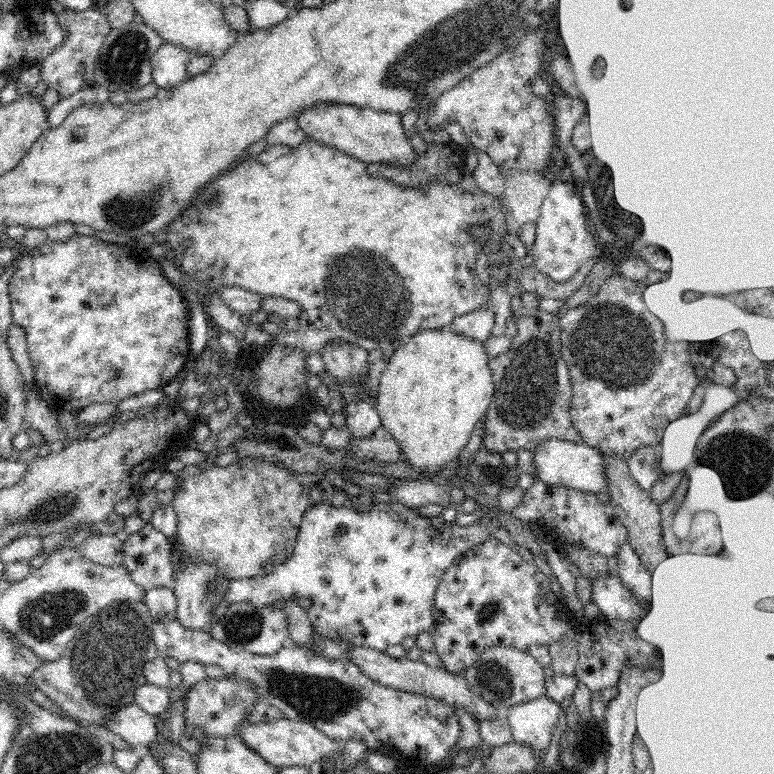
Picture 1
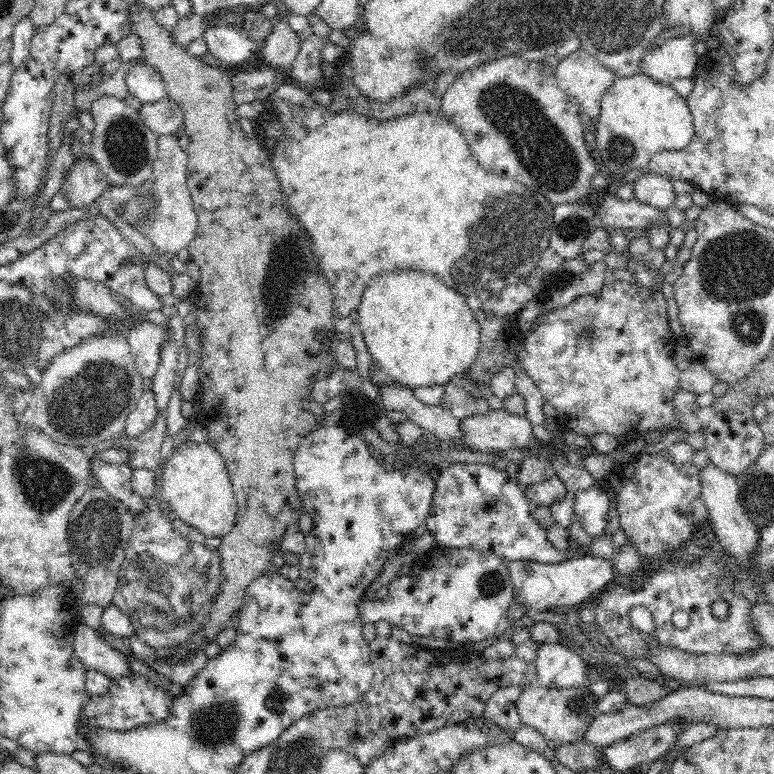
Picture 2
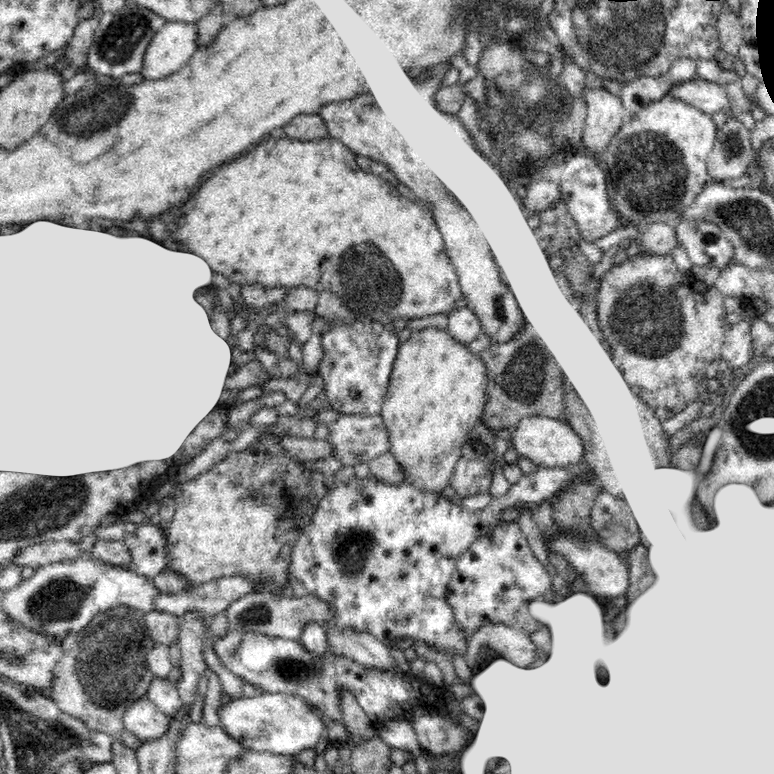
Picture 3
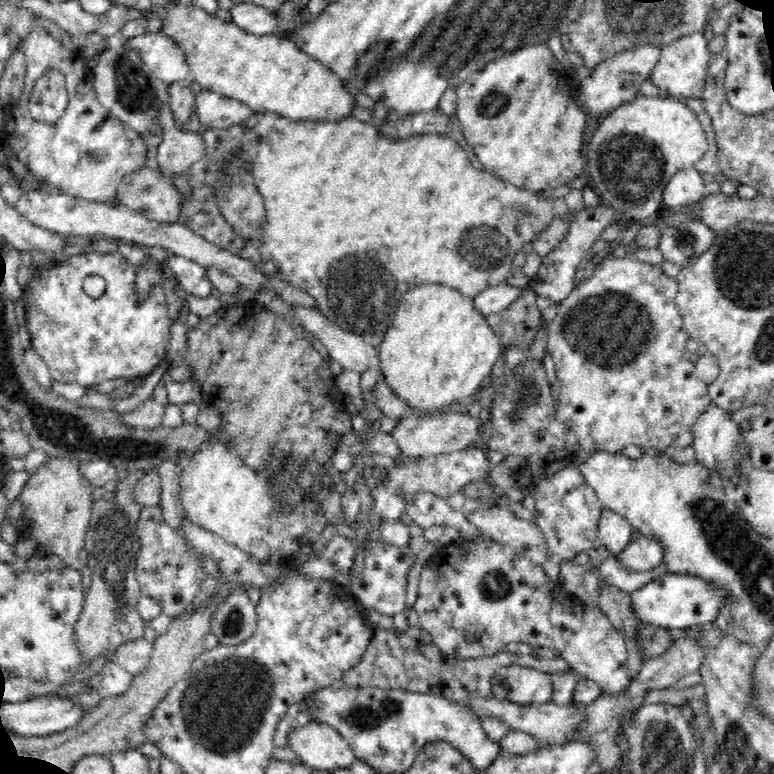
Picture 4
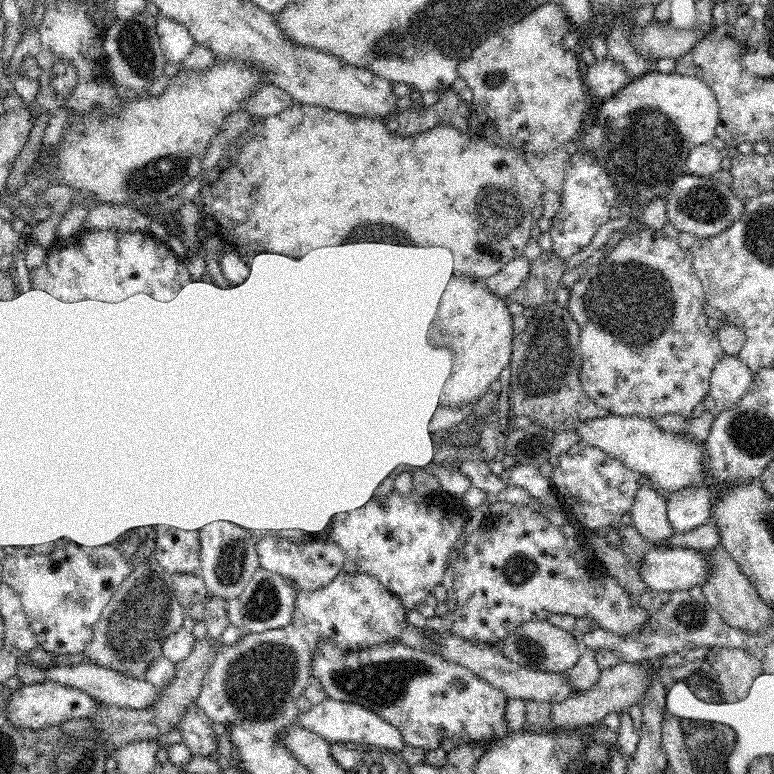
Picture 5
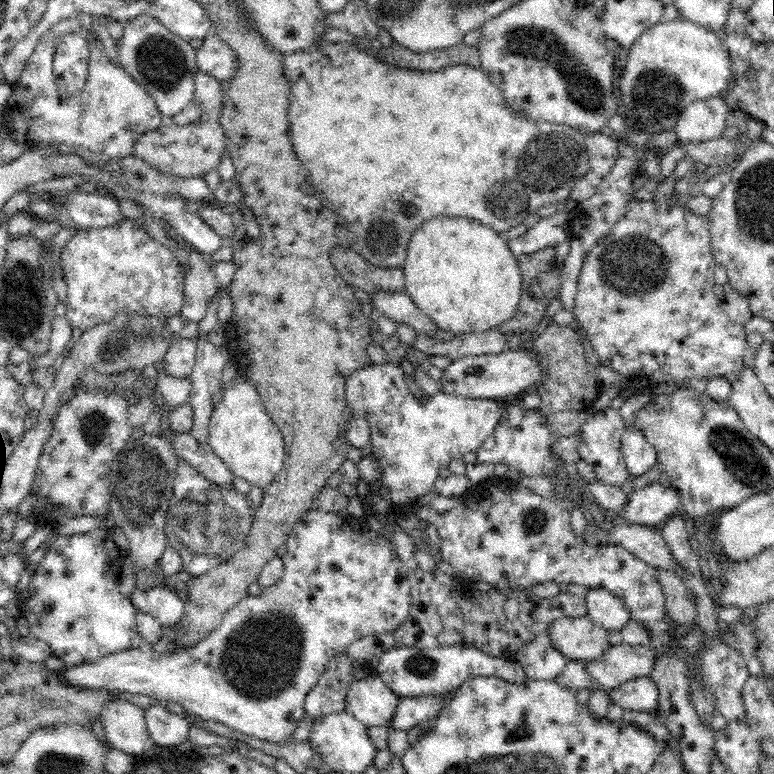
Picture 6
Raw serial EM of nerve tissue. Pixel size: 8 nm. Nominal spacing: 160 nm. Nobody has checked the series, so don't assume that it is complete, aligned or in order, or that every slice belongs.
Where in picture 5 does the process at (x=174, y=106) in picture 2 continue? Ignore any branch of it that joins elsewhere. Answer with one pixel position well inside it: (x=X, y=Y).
(x=269, y=101)

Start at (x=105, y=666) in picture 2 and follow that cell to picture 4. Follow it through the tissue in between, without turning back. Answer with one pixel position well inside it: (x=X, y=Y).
(x=134, y=656)

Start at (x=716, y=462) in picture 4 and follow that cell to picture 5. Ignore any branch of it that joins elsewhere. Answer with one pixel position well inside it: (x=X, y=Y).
(x=732, y=379)

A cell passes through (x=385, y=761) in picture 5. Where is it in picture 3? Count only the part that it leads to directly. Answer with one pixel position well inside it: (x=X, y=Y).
(x=371, y=761)

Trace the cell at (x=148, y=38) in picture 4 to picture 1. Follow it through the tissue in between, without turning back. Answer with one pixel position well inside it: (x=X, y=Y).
(x=170, y=63)

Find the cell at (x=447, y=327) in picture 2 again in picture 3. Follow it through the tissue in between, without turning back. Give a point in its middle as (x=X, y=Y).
(x=438, y=391)

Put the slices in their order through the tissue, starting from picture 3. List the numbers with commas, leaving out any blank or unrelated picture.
3, 1, 5, 4, 6, 2

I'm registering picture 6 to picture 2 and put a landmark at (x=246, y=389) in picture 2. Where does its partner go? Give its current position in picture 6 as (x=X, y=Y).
(x=285, y=321)

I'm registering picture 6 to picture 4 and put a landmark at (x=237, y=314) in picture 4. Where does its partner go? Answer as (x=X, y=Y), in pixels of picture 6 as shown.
(x=265, y=268)

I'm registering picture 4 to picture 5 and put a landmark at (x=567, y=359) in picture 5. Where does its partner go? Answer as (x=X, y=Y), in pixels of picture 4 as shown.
(x=546, y=391)

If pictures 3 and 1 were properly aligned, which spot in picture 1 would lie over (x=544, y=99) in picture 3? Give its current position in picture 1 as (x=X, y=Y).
(x=519, y=136)

